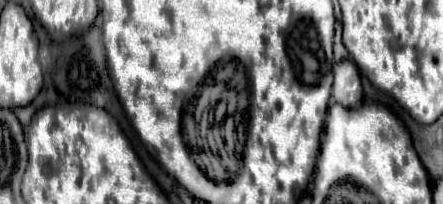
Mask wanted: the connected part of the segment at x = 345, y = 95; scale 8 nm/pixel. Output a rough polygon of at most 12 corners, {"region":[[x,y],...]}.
{"region":[[343,59],[333,67],[333,99],[345,107],[361,103],[357,65]]}

